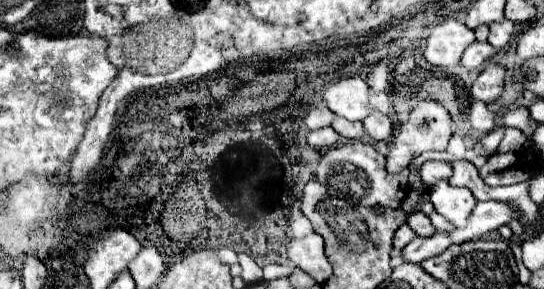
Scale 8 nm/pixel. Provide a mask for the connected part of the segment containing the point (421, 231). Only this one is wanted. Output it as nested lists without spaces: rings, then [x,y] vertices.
[[[412,213],[408,215],[408,221],[406,221],[420,237],[430,237],[436,233],[434,225],[430,223],[430,219],[424,215],[424,213]]]

